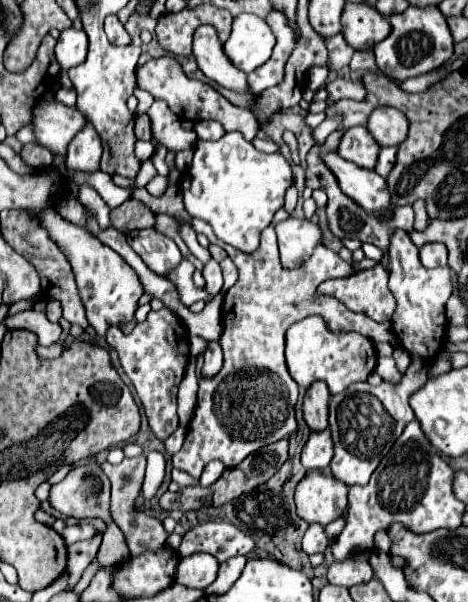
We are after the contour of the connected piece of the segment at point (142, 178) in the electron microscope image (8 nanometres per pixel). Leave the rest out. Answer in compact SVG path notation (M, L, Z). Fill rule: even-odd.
M151 159L142 162L140 171L136 177L135 187L146 187L147 183L158 175L155 167L152 164Z

